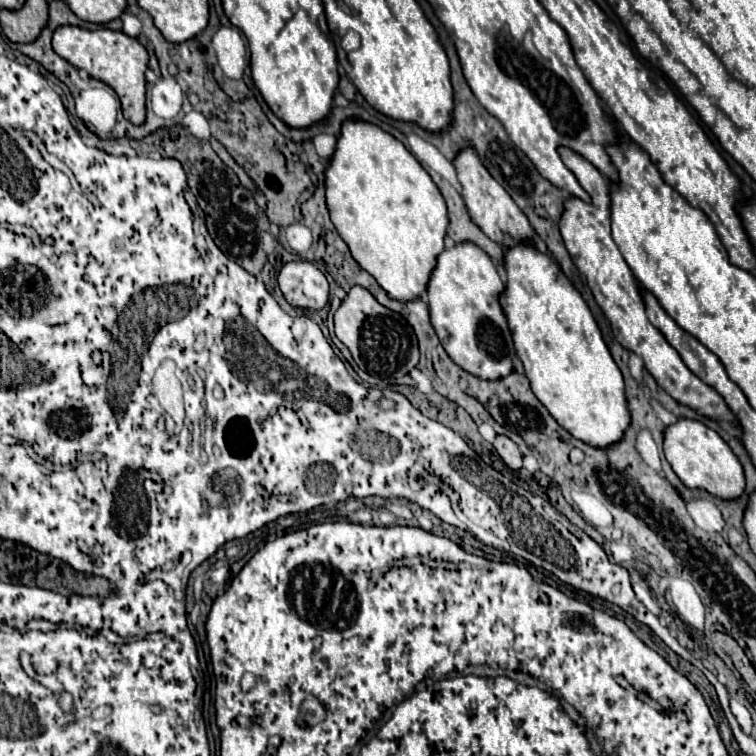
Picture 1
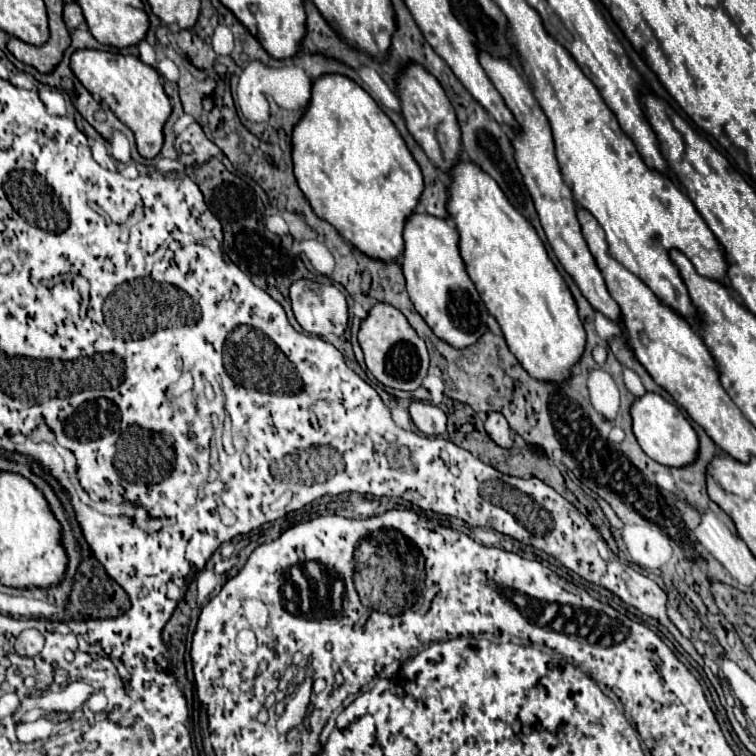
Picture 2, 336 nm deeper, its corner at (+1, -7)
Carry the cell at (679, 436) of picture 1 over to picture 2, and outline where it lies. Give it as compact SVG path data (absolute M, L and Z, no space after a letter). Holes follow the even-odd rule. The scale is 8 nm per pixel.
M645 393L633 401L629 415L633 435L651 459L667 467L685 467L685 463L693 463L693 455L697 455L697 433L673 403L657 393Z

